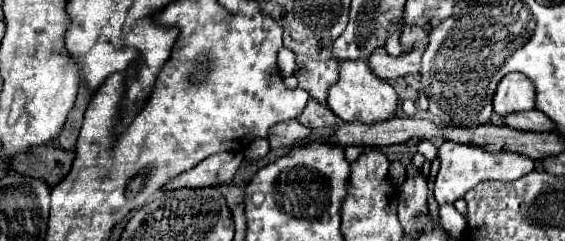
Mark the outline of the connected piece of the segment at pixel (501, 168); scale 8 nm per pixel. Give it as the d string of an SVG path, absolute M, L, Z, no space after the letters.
M444 141L444 145L438 149L438 159L440 159L440 169L438 169L436 183L434 183L434 195L436 195L438 205L454 203L466 191L474 189L482 181L504 181L504 183L516 181L518 177L536 169L536 161L520 153L512 153L512 151L490 153L478 145L458 145L452 141Z

